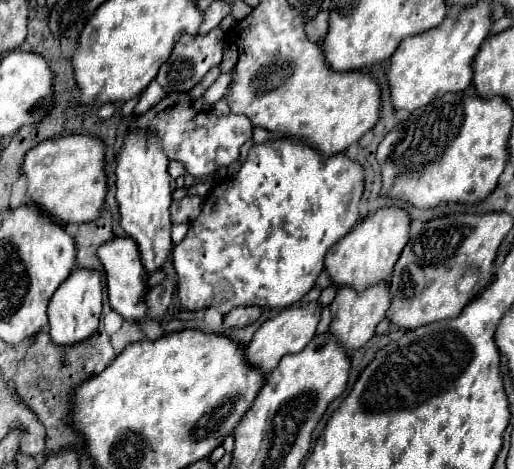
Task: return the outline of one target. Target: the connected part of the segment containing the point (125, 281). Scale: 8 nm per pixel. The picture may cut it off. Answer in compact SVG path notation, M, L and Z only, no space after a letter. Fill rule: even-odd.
M114 237L108 243L100 245L96 251L104 271L106 271L106 287L108 287L108 299L114 311L118 311L126 321L140 321L144 317L144 295L146 295L146 271L140 263L140 253L136 251L136 243L128 237Z

